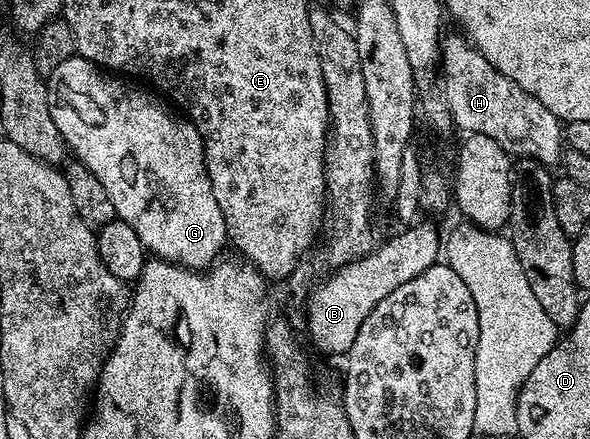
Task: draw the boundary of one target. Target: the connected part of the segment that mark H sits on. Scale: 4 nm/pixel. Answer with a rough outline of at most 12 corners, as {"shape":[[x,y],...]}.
{"shape":[[461,33],[441,45],[455,128],[554,165],[563,124]]}

